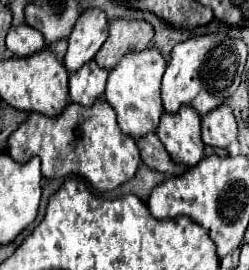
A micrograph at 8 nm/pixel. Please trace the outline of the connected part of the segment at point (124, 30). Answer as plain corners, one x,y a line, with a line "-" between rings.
113,20
109,22
109,38
95,56
95,62
111,70
127,52
141,52
151,44
151,40
151,24
143,20

